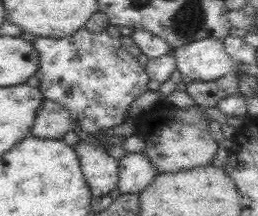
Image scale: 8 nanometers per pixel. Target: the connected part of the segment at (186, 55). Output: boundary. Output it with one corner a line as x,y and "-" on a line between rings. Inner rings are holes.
206,37
174,49
176,69
193,81
216,81
233,70
234,61
226,54
222,39

